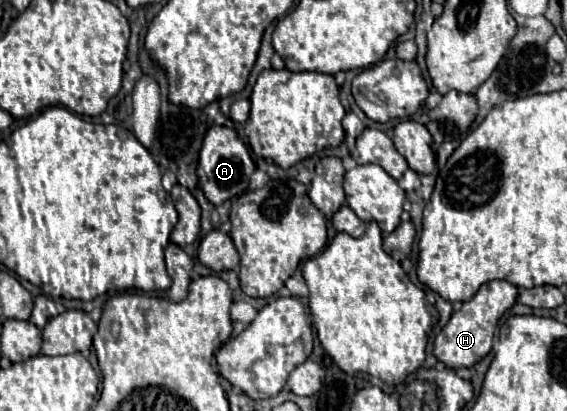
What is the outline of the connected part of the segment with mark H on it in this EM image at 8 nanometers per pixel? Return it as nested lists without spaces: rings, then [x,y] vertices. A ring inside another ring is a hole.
[[[492,280],[492,282],[486,282],[484,286],[480,286],[480,290],[468,302],[464,302],[460,310],[456,310],[452,314],[448,324],[436,336],[434,356],[440,362],[444,362],[448,368],[454,368],[454,370],[462,368],[462,366],[470,368],[472,364],[482,360],[492,350],[494,328],[496,328],[500,316],[508,308],[512,308],[512,304],[516,302],[516,296],[518,296],[516,286],[506,280]]]

